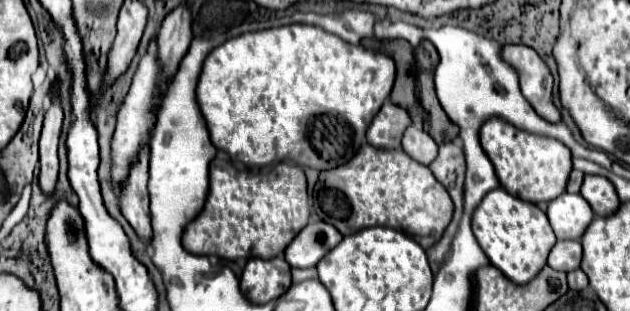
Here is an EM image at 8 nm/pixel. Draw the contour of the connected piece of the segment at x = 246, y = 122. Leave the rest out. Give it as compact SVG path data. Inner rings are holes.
M289 24L289 26L269 28L269 30L261 30L261 32L247 32L247 34L241 34L237 38L227 40L221 46L217 46L207 56L207 60L203 64L203 72L201 72L199 84L197 84L197 102L201 106L201 112L203 112L205 120L207 120L211 142L215 144L217 150L227 152L229 158L235 164L267 166L273 160L289 158L289 160L295 160L295 164L299 164L299 166L309 166L309 168L315 168L315 170L321 172L321 170L331 170L331 168L343 166L357 154L357 150L365 142L365 132L367 132L373 116L379 112L385 98L389 98L393 82L395 82L395 62L389 56L385 56L381 52L365 50L363 46L353 46L353 44L341 40L339 36L329 34L329 32L325 32L323 28L317 28L317 26Z

